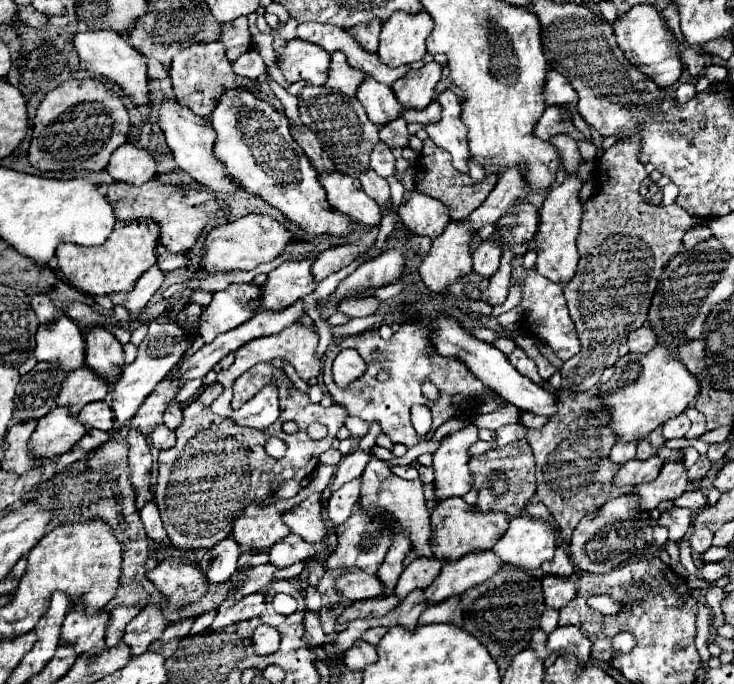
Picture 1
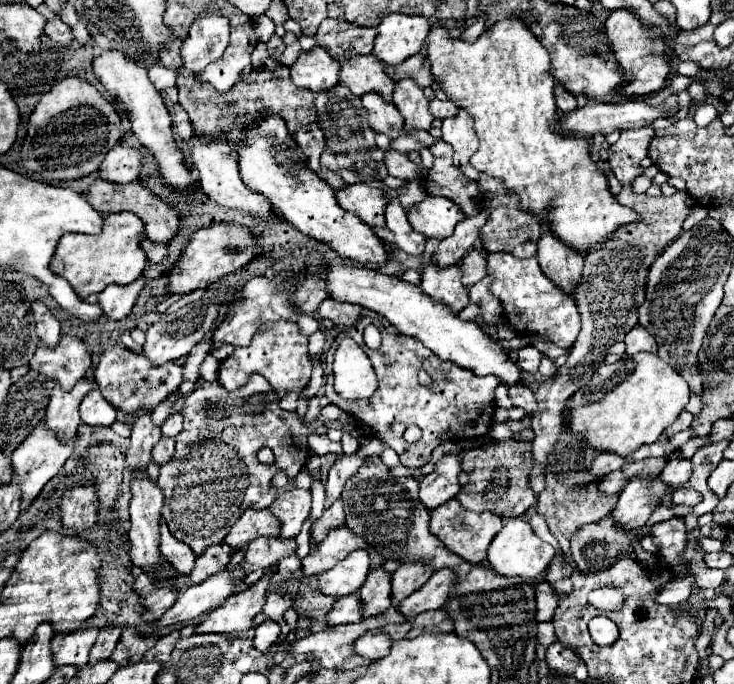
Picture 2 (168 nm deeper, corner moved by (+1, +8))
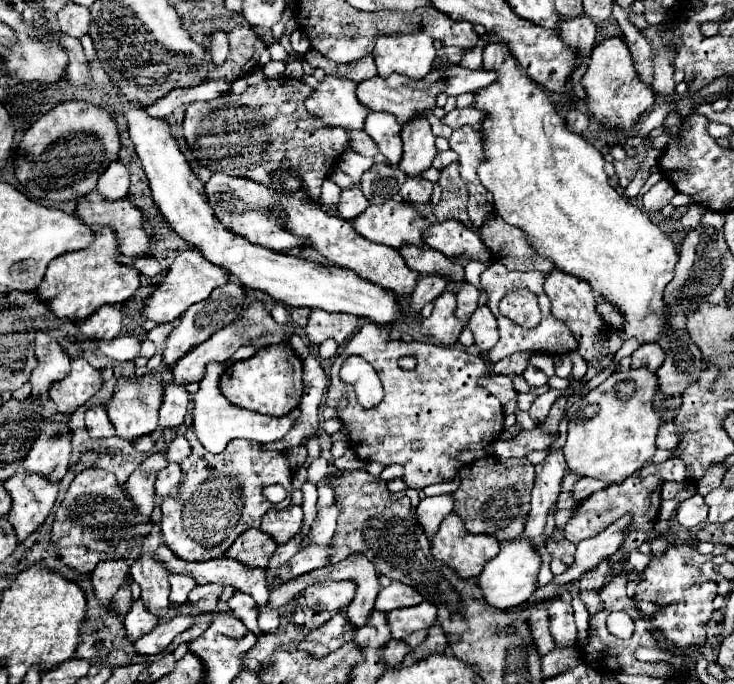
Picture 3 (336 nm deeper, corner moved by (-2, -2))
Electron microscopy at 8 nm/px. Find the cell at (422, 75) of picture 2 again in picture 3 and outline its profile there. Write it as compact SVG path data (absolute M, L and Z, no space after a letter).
M435 65L435 69L445 71L445 83L447 95L461 95L461 93L473 93L477 89L483 89L491 85L497 79L495 71L485 71L485 69L463 69L459 65Z

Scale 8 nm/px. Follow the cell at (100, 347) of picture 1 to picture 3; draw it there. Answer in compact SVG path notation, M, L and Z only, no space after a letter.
M143 375L135 379L117 379L117 391L113 399L107 403L107 413L111 423L117 429L117 435L127 441L137 441L143 435L151 435L157 429L157 411L161 405L163 383L159 383L153 375Z

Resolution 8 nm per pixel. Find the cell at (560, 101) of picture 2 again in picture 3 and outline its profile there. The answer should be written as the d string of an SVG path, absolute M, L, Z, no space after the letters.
M571 109L571 111L565 115L565 125L567 125L569 131L581 135L581 133L587 129L587 125L589 125L589 117L587 117L583 111L579 111L579 109Z

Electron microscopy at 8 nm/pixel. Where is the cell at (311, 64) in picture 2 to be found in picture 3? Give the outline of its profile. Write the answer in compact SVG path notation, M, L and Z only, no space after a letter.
M327 75L313 95L305 101L311 115L319 117L325 127L343 127L345 131L363 129L369 109L357 99L357 83Z

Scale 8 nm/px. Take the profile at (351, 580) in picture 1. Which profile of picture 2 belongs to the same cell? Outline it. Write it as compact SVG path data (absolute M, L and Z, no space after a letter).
M354 551L350 553L350 557L318 575L320 591L332 597L346 597L358 593L368 577L368 571L370 571L368 553Z

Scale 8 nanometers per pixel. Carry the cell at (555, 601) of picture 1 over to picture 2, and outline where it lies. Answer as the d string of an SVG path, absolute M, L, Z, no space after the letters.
M540 581L536 583L536 619L538 621L550 621L554 615L554 609L558 607L560 595L556 595L556 591L552 589L552 585L548 581Z

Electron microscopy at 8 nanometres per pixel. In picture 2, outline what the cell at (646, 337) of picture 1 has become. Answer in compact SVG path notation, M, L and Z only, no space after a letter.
M636 325L630 333L626 333L624 343L626 343L626 353L628 355L640 353L640 351L648 351L648 353L658 351L658 343L654 341L654 337L642 325Z

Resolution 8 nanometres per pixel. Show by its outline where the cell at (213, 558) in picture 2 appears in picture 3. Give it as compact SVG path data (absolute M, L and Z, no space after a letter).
M197 585L189 595L189 603L195 605L197 613L213 613L217 611L221 591L223 591L221 585Z

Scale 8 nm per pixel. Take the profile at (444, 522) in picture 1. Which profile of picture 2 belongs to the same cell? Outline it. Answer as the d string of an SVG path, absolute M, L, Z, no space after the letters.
M450 499L436 509L430 511L430 531L458 557L470 563L482 563L486 559L486 549L490 541L496 537L496 533L502 529L502 517L490 511L474 513L460 505L458 499Z

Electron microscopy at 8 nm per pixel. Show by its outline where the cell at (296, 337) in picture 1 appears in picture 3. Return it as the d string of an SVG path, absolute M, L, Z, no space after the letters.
M279 343L259 349L251 359L233 363L229 367L229 377L227 371L221 375L219 389L227 397L227 401L237 407L245 407L249 411L257 411L263 415L281 417L291 413L295 407L299 407L303 395L301 375L303 375L301 359L287 343Z

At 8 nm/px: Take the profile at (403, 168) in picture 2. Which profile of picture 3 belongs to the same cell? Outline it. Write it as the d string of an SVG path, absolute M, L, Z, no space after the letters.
M405 179L399 193L407 203L429 203L433 195L433 183L427 179Z

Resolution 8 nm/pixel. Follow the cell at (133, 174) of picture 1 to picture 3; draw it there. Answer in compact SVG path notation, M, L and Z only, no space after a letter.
M115 161L99 177L97 193L103 199L117 201L117 199L127 197L127 191L129 191L129 171L127 171L127 167L121 161Z

